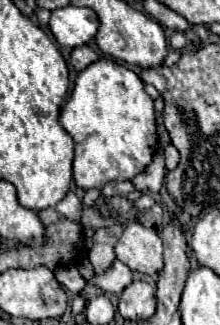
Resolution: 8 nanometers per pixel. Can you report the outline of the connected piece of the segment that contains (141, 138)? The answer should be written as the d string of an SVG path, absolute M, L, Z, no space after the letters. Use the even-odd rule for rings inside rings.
M99 59L77 75L73 91L61 109L59 123L75 143L73 179L81 189L101 189L107 181L133 179L137 173L145 171L157 149L153 99L147 95L139 75L113 59Z

